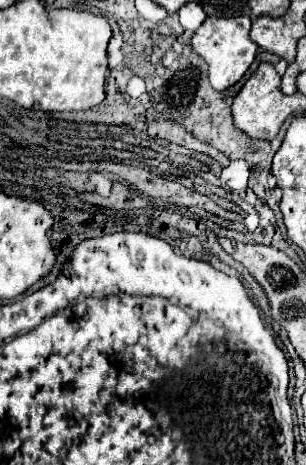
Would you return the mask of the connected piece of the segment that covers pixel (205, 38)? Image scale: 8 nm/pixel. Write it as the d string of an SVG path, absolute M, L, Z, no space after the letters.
M213 16L213 18L207 18L191 38L193 48L209 64L209 82L215 90L227 90L229 86L233 86L237 80L241 80L241 76L253 64L259 46L249 38L249 30L251 30L249 16L235 16L235 18Z

